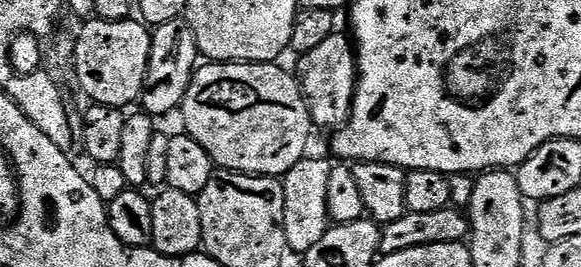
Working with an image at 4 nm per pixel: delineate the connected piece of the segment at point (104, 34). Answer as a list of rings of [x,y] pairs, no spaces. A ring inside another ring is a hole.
[[[134,17],[124,21],[91,18],[81,24],[78,35],[75,61],[79,69],[81,94],[99,107],[126,109],[129,103],[137,104],[149,69],[152,35],[147,24]]]

